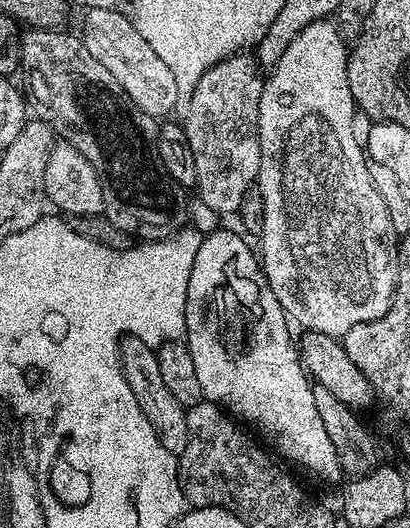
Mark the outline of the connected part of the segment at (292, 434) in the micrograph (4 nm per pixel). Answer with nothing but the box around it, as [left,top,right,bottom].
[184,229,340,481]

